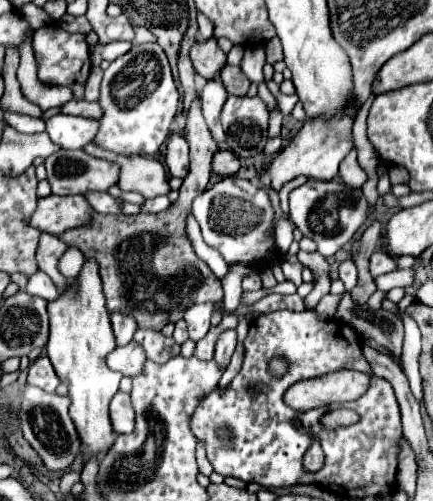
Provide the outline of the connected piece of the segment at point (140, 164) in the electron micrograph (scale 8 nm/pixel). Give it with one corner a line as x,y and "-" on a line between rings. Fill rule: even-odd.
93,143
85,147
93,157
103,157
119,165
119,187
121,191
137,191
145,199
153,199
169,193
165,167
153,157
117,157
117,153
105,153

